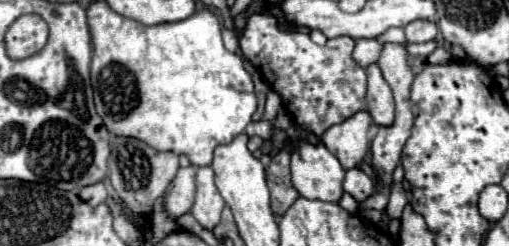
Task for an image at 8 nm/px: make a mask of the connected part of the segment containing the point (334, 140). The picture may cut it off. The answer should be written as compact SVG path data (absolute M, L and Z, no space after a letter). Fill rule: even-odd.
M359 111L339 125L329 127L321 141L339 159L343 169L357 167L369 151L369 127L371 117L367 111Z

